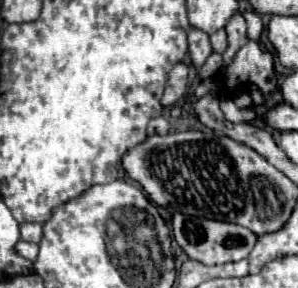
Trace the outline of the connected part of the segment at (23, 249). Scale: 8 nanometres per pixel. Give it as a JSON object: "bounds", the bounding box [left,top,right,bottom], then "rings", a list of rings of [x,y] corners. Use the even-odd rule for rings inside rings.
{"bounds":[17,240,39,262],"rings":[[[19,240],[19,242],[17,242],[17,254],[25,256],[27,260],[33,262],[33,260],[37,258],[37,252],[39,252],[39,246],[37,246],[37,244],[25,242],[25,240]]]}

